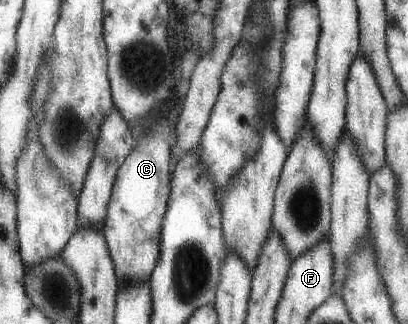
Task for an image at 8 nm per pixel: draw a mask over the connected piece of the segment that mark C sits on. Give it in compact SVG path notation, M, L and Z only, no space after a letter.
M166 119L154 126L154 132L142 136L138 146L124 159L117 170L101 232L113 262L120 285L144 281L153 271L159 251L161 222L169 197L168 159L172 145L172 128Z

